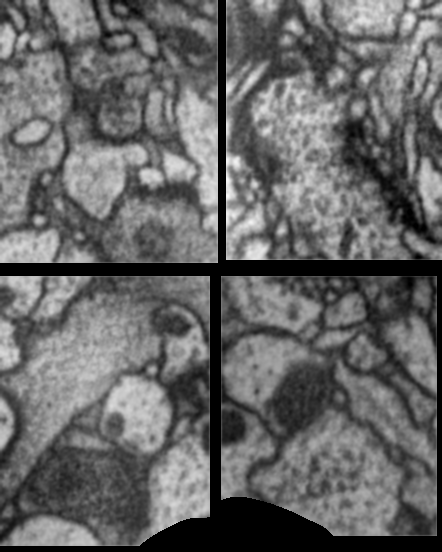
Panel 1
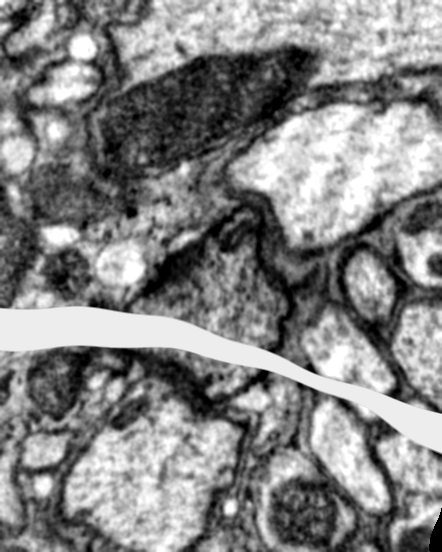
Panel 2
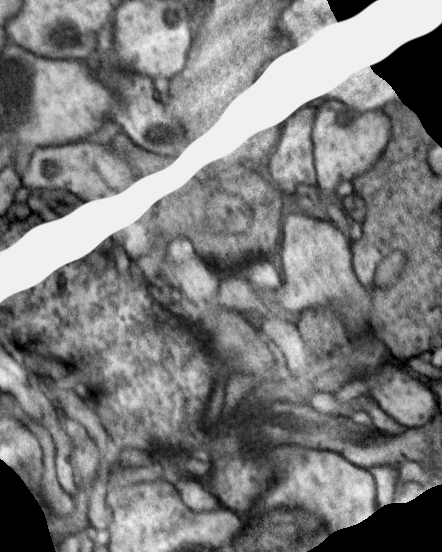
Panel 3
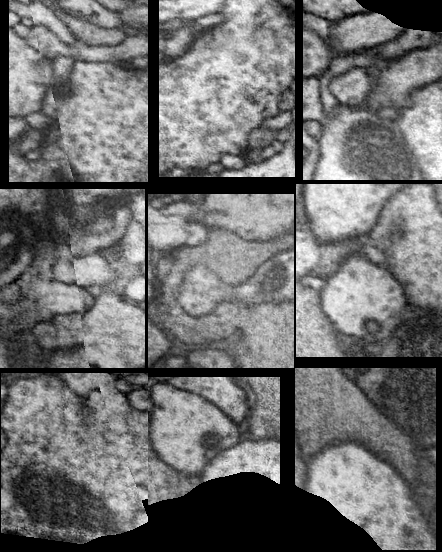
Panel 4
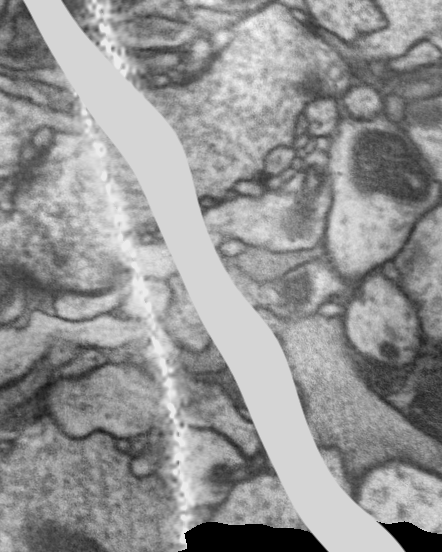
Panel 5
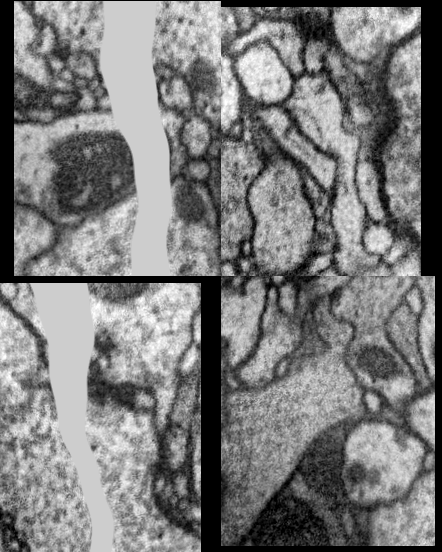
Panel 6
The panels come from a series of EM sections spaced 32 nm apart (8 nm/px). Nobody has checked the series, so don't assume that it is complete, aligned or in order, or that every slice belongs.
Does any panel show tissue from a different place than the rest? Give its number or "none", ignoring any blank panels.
2

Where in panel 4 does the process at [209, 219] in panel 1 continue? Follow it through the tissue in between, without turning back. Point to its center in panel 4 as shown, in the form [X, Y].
[197, 233]

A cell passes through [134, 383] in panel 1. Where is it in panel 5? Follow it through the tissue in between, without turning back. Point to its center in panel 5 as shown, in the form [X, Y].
[379, 323]

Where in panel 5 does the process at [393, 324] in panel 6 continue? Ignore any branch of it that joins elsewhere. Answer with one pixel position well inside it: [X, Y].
[259, 263]

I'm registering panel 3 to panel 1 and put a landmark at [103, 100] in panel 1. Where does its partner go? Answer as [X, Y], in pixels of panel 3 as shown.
[342, 336]

